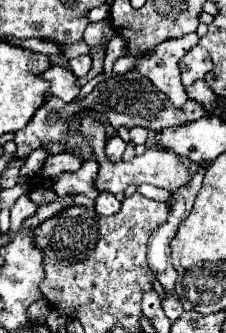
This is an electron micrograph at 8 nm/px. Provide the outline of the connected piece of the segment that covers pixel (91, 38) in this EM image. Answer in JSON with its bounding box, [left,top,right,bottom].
[77,20,114,87]

